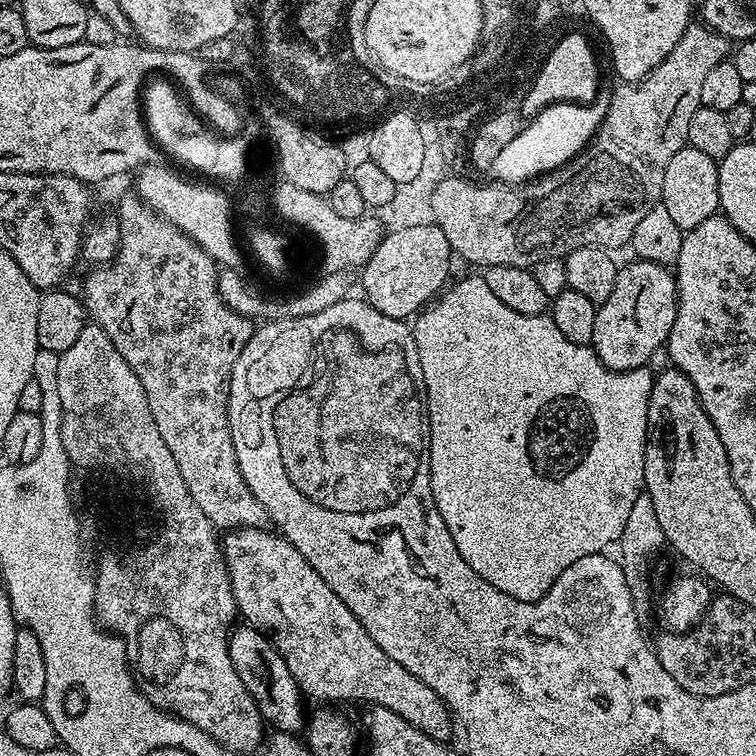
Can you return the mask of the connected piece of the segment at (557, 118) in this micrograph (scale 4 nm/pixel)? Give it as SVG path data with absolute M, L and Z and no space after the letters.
M598 94L588 104L552 104L543 108L523 125L516 138L502 147L494 158L491 175L506 184L521 184L524 180L567 164L596 135L609 106L610 95Z

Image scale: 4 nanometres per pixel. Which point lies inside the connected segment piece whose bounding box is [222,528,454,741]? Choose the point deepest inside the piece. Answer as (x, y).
(329, 655)

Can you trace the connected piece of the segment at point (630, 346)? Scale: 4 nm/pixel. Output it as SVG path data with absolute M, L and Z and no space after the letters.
M632 258L625 268L624 265L617 267L614 290L610 290L610 298L597 307L590 347L596 351L604 367L615 372L645 367L656 348L663 349L667 345L677 310L678 294L673 269L656 261Z

